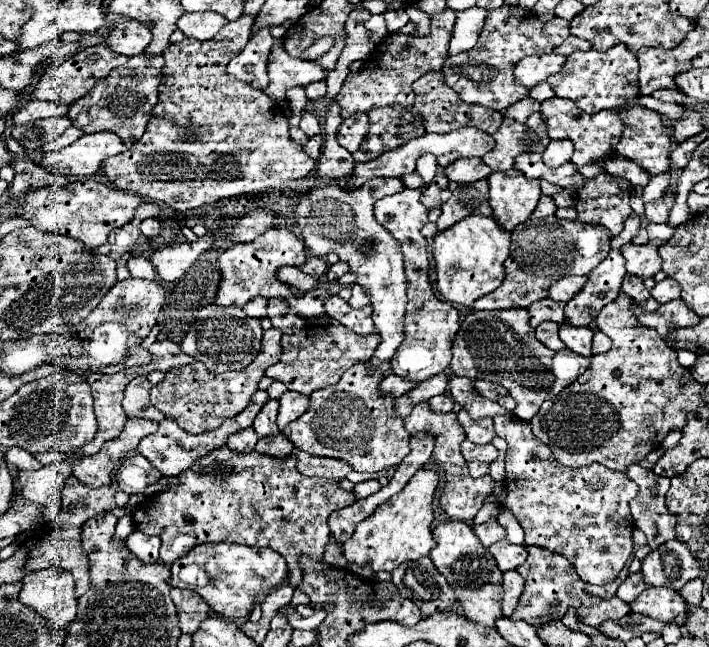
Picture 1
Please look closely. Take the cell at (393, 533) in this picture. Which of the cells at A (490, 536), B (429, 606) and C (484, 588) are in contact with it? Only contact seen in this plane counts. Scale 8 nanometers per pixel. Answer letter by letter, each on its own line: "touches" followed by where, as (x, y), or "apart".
A: apart
B: touches (410, 561)
C: touches (435, 542)

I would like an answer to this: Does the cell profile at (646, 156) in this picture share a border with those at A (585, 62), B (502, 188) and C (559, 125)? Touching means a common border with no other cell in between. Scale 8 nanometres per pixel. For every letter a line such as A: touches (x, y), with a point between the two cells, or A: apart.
A: touches (627, 105)
B: apart
C: touches (621, 133)

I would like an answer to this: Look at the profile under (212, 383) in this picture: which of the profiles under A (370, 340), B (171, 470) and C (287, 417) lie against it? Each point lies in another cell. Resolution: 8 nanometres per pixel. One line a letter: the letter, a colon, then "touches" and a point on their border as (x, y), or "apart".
A: touches (279, 357)
B: touches (213, 429)
C: apart

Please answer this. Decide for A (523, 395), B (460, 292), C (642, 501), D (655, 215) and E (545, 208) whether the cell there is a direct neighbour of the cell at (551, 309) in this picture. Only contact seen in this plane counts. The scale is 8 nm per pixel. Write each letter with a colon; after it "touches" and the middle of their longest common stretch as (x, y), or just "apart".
A: touches (529, 319)
B: apart
C: apart
D: apart
E: apart

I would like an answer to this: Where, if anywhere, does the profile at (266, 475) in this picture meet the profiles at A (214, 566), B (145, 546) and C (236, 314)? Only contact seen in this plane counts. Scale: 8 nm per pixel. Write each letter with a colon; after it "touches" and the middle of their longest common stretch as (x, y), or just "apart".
A: touches (241, 544)
B: touches (151, 535)
C: apart

